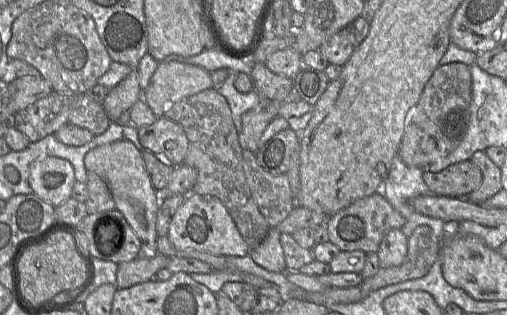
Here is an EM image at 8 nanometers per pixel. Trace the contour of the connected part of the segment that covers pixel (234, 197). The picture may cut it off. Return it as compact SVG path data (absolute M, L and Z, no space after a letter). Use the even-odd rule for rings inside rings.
M214 88L206 89L168 107L164 116L180 124L189 140L189 150L184 163L195 168L198 173L192 193L213 196L222 201L249 249L257 247L266 238L271 227L259 211L248 186L243 169L243 150L226 98Z

